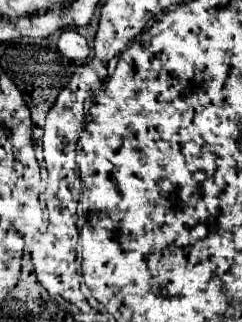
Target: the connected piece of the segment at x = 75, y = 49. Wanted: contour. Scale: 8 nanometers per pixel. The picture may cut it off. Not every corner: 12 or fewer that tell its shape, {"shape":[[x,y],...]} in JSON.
{"shape":[[62,31],[58,49],[68,59],[86,59],[86,39],[78,31]]}

